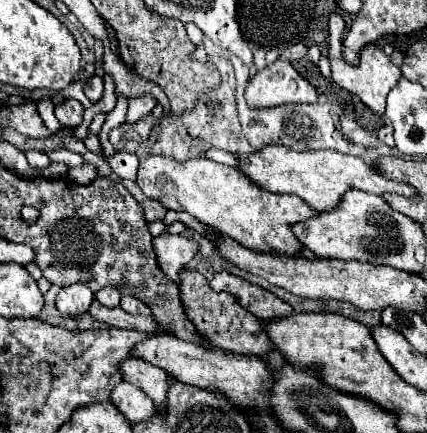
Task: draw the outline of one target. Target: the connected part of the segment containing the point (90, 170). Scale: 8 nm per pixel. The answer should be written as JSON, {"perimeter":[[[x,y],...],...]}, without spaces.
{"perimeter":[[[85,164],[81,168],[69,168],[69,174],[67,174],[73,182],[79,182],[79,184],[87,184],[89,180],[97,178],[97,168],[91,166],[91,164]]]}

